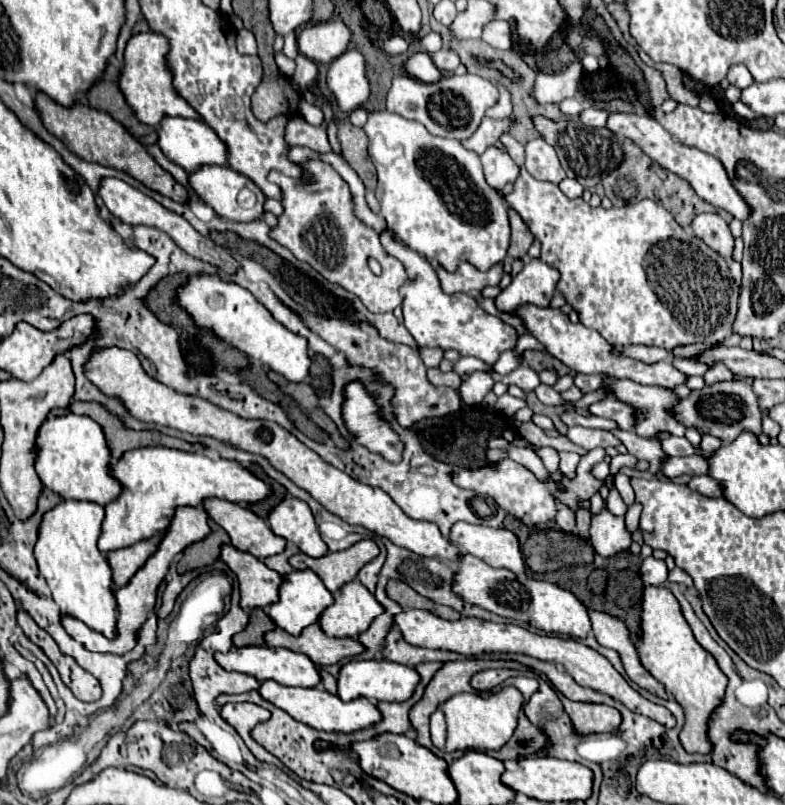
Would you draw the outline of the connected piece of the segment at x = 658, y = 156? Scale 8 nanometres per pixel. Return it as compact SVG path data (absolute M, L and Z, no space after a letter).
M611 113L607 119L607 127L617 135L617 137L629 137L633 139L651 159L655 159L661 167L677 173L679 177L683 177L687 183L691 183L691 187L695 189L695 193L709 201L715 207L725 209L727 213L731 213L735 219L745 221L751 215L751 207L747 205L747 201L739 195L739 191L735 191L735 187L731 185L727 171L723 169L721 161L715 159L713 155L707 155L695 147L687 147L683 143L679 143L671 133L667 133L653 115L639 115L639 113Z

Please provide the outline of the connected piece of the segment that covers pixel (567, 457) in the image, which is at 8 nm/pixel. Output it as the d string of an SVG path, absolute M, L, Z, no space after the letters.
M559 453L559 457L561 457L561 463L559 463L559 469L563 471L563 475L567 475L567 477L573 477L575 475L575 467L577 467L577 463L579 463L579 455L577 453Z

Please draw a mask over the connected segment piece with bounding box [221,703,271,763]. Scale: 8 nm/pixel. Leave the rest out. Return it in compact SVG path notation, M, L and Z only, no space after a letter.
M227 703L223 705L223 711L221 711L221 717L243 737L245 745L249 747L249 751L259 759L259 761L267 761L271 763L271 757L265 757L265 751L253 747L253 739L249 737L249 731L261 723L261 721L267 721L271 717L271 713L259 705L253 705L253 703Z

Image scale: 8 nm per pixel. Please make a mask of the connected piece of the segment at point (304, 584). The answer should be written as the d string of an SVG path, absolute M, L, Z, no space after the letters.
M311 569L291 571L291 573L283 575L283 583L279 587L279 601L275 601L269 607L269 615L277 627L281 627L283 631L287 631L291 635L299 635L301 629L315 623L319 619L319 615L323 613L323 609L327 609L331 603L333 603L331 593L327 591L323 581Z

